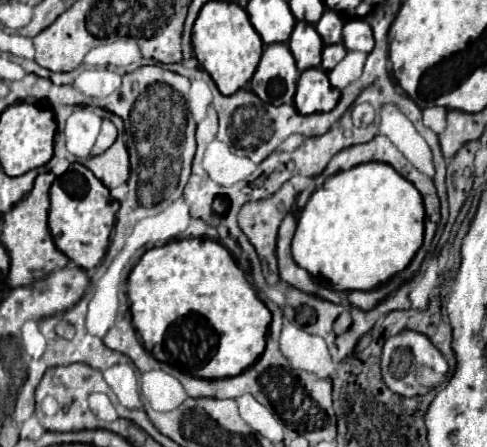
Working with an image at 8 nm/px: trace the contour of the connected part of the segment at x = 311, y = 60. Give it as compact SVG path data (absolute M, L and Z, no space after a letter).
M298 22L294 26L288 48L294 54L298 70L308 70L308 68L320 66L320 56L322 56L324 44L322 44L320 34L308 22Z

